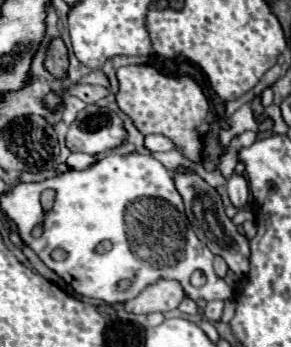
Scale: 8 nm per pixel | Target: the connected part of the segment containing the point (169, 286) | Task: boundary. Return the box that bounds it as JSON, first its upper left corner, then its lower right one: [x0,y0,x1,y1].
[124,278,184,314]

